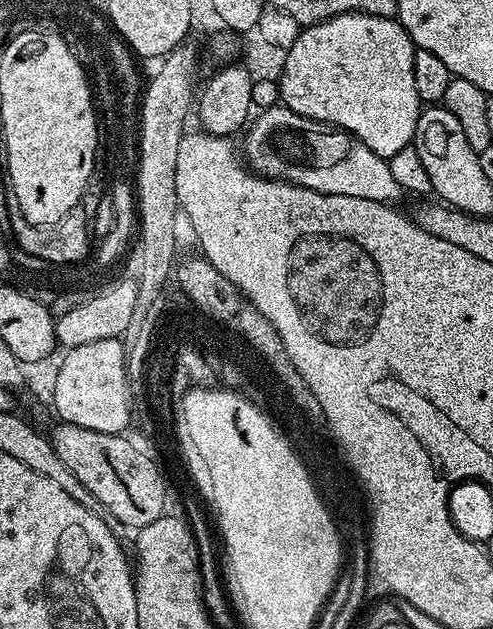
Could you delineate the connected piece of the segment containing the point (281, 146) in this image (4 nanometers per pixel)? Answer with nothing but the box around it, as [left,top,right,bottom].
[243,103,402,203]

